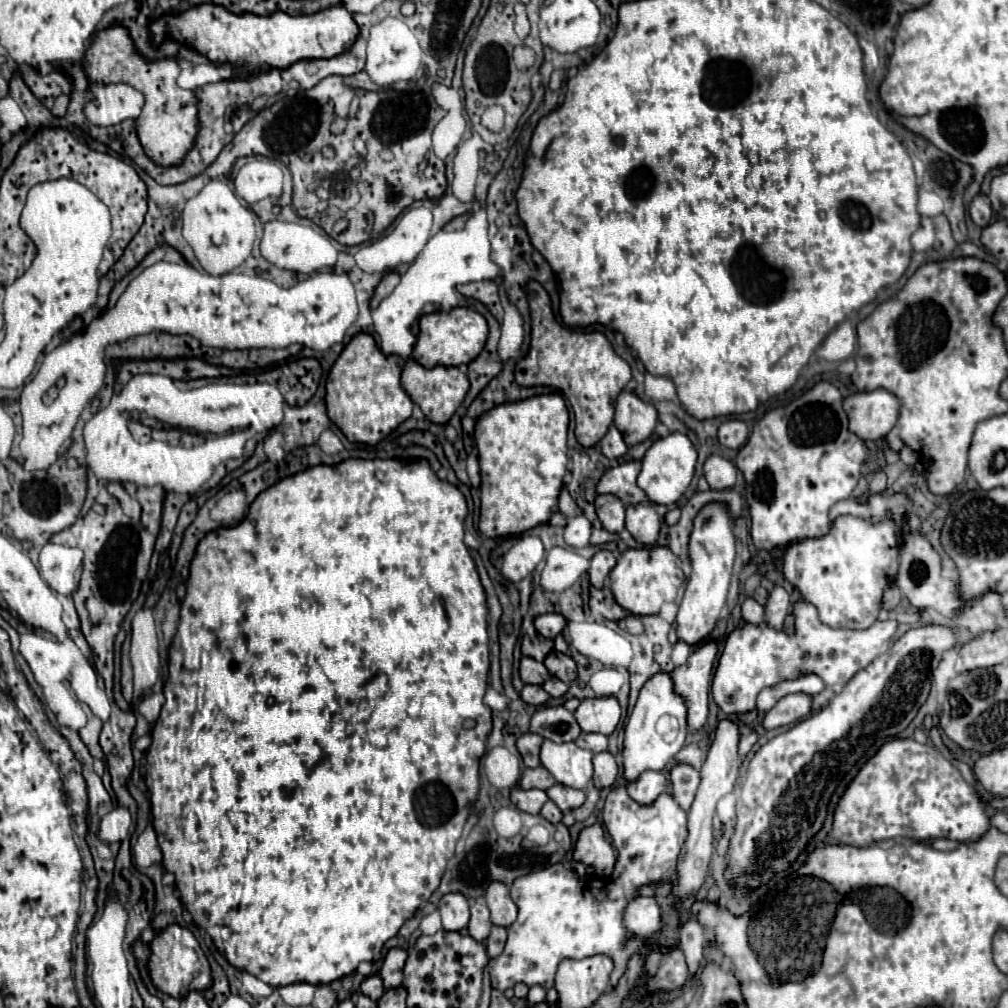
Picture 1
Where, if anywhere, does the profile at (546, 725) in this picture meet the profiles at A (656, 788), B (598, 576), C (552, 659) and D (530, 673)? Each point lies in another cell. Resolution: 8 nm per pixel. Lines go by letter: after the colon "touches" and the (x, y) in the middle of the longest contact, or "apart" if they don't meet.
A: apart
B: apart
C: apart
D: apart

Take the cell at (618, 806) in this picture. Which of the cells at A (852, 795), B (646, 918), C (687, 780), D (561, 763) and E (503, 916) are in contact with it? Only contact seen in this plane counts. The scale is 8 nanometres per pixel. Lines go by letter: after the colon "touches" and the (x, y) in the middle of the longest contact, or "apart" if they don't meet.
A: apart
B: touches (622, 923)
C: touches (677, 802)
D: apart
E: touches (514, 904)

